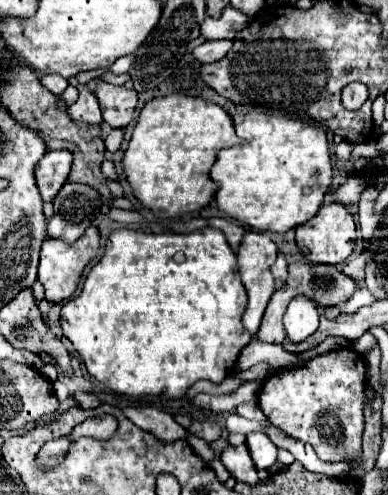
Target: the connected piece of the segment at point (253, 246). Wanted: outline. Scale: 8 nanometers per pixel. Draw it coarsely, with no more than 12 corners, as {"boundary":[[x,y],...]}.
{"boundary":[[249,230],[239,246],[248,296],[245,330],[255,336],[275,292],[275,242]]}

